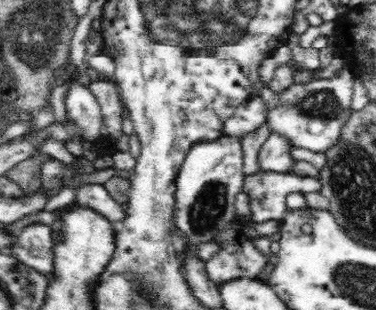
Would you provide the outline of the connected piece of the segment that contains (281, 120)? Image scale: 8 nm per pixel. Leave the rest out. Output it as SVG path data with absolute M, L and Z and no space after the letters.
M348 66L331 79L313 80L307 85L291 85L282 94L273 94L265 86L258 90L258 96L270 105L267 124L272 132L280 133L292 141L295 147L310 150L314 153L326 154L338 140L342 138L342 126L354 114L352 109L352 85L356 75Z

